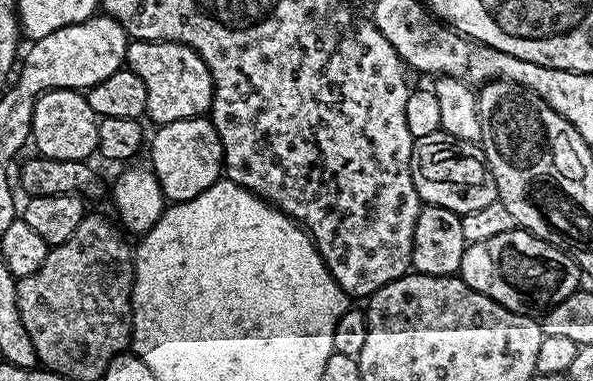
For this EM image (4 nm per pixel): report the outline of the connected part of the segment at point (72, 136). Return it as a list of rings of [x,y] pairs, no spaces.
[[[49,90],[36,97],[31,142],[41,156],[62,161],[88,161],[97,154],[100,119],[79,90]]]

